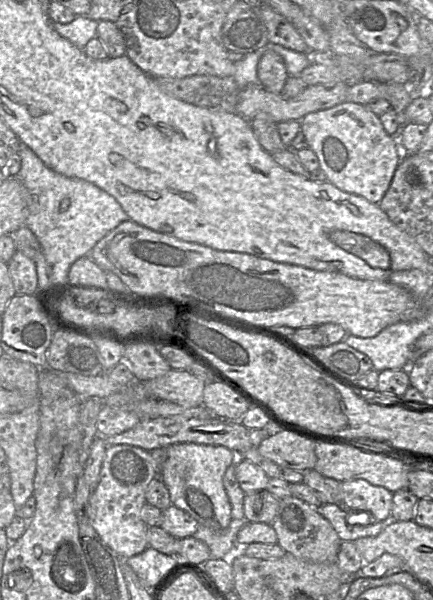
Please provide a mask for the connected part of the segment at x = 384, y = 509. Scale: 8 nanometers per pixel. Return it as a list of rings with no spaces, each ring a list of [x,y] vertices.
[[[357,479],[340,482],[342,502],[353,512],[366,512],[374,520],[389,522],[393,493],[384,487]]]

